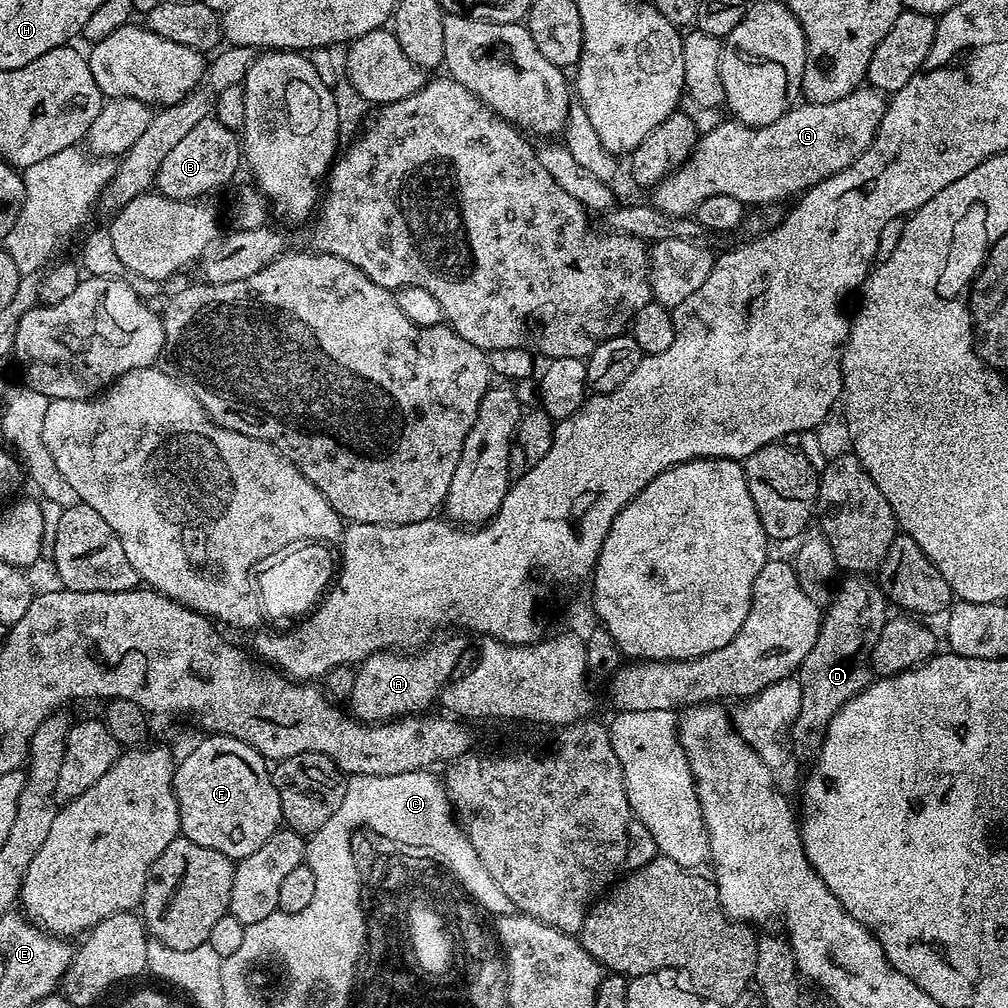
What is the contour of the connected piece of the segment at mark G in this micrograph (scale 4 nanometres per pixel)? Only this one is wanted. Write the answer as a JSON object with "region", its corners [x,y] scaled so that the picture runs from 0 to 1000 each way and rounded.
{"region":[[[854,85],[831,101],[791,102],[764,125],[745,127],[722,117],[719,123],[699,130],[685,157],[646,188],[646,201],[667,215],[687,214],[700,196],[710,192],[724,192],[740,204],[770,202],[781,194],[797,192],[812,180],[839,169],[860,149],[878,106],[874,92]]]}

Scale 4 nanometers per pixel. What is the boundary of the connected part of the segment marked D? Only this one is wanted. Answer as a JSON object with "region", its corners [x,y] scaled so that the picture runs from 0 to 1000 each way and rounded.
{"region":[[[841,569],[836,573],[838,575],[832,576],[831,582],[816,608],[812,625],[812,637],[808,637],[804,649],[800,649],[800,653],[794,658],[792,664],[796,700],[784,723],[784,738],[786,734],[787,740],[790,741],[791,752],[802,754],[801,756],[809,755],[810,751],[813,749],[813,741],[817,735],[821,717],[827,712],[827,708],[831,708],[831,704],[836,698],[843,696],[843,692],[856,687],[865,678],[867,668],[862,655],[867,645],[867,637],[871,637],[871,629],[875,629],[875,621],[879,621],[879,617],[883,614],[883,600],[878,595],[872,578],[868,574],[857,569]]]}

